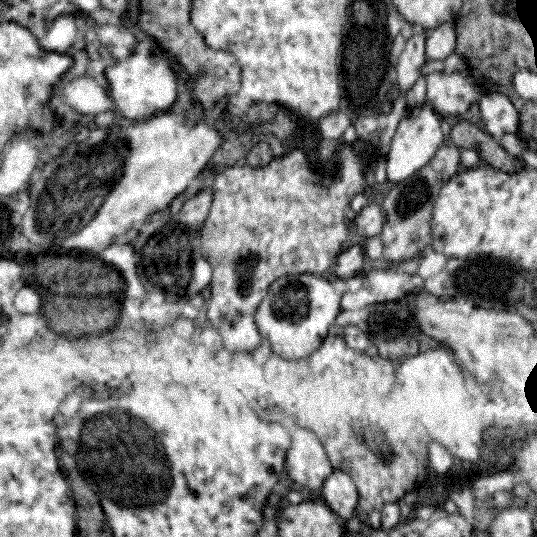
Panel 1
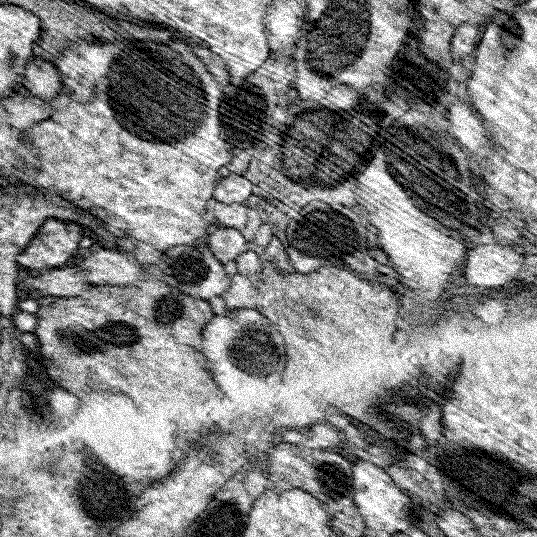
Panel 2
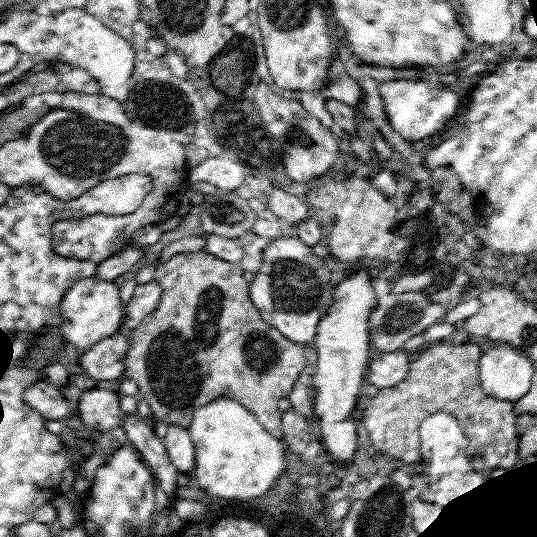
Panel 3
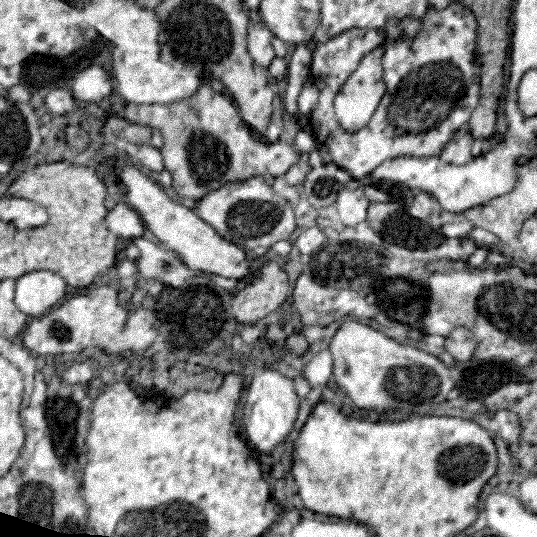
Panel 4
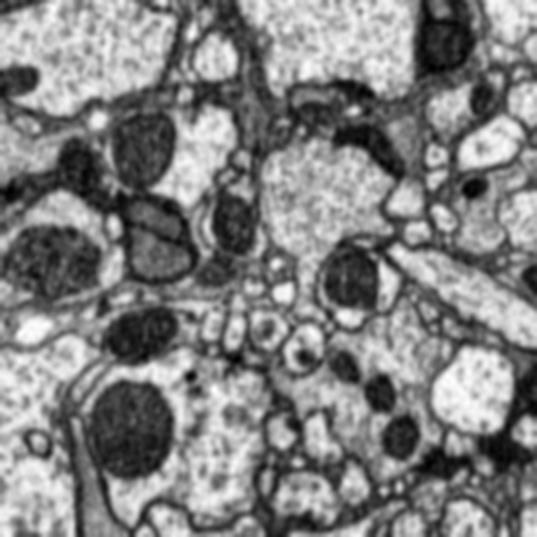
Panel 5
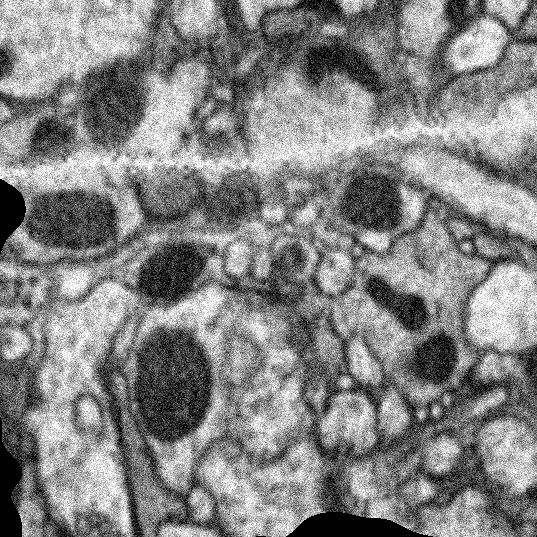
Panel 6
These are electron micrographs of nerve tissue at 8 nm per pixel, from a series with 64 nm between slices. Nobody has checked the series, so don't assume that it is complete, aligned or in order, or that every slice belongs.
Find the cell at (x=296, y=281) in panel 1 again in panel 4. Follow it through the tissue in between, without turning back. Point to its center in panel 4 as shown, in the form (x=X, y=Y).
(x=247, y=216)

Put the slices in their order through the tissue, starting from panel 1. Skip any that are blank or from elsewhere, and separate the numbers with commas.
1, 2, 5, 6, 3, 4

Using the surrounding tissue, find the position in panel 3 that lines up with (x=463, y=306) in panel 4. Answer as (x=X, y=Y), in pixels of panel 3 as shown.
(x=206, y=34)

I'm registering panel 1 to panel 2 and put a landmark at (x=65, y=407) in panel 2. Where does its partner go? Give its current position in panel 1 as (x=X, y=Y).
(x=442, y=456)

